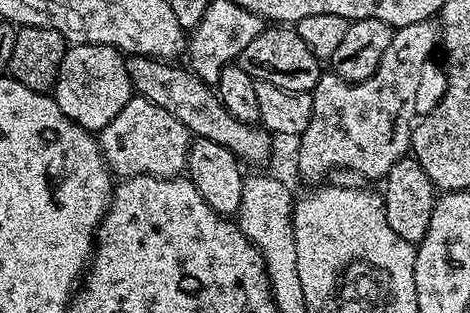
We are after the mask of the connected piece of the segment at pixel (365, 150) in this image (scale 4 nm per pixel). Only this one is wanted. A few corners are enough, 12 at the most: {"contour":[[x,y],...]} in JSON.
{"contour":[[433,21],[395,29],[363,82],[323,73],[298,174],[385,179],[422,90],[442,95]]}

